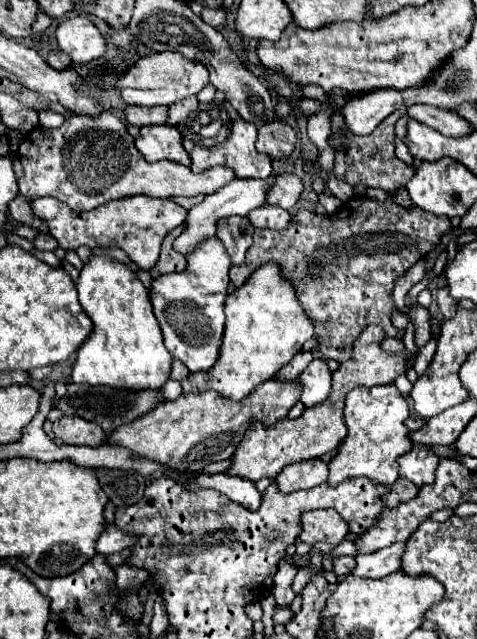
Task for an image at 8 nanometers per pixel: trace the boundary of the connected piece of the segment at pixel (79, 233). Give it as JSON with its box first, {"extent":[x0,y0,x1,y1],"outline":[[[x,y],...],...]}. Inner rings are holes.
{"extent":[31,196,187,270],"outline":[[[131,196],[125,200],[115,200],[103,204],[101,208],[93,208],[89,212],[73,212],[71,208],[65,208],[65,204],[53,198],[37,198],[31,204],[31,210],[39,220],[47,224],[49,234],[57,240],[57,244],[63,250],[77,250],[79,246],[89,246],[89,248],[117,246],[139,268],[145,270],[149,270],[157,262],[163,238],[175,226],[183,224],[187,216],[187,210],[175,204],[173,200],[161,200],[149,196]]]}

